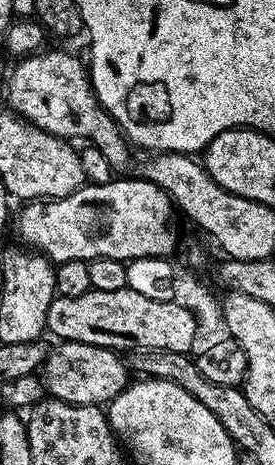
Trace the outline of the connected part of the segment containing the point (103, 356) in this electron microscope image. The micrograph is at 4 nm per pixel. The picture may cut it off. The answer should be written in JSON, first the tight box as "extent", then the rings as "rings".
{"extent":[42,340,130,406],"rings":[[[68,340],[56,346],[49,351],[42,369],[42,384],[51,399],[71,404],[107,406],[128,387],[130,369],[123,359],[116,357],[119,355],[113,349]]]}

